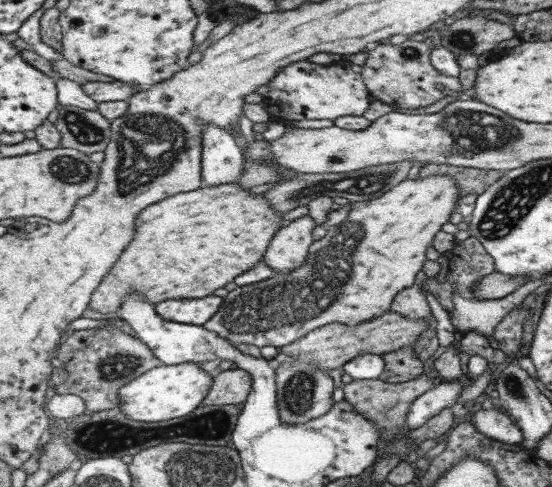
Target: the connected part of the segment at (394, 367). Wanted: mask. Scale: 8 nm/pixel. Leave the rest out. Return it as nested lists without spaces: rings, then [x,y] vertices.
[[[412,347],[381,354],[385,367],[379,380],[388,384],[410,381],[423,374],[422,362],[414,355]]]

